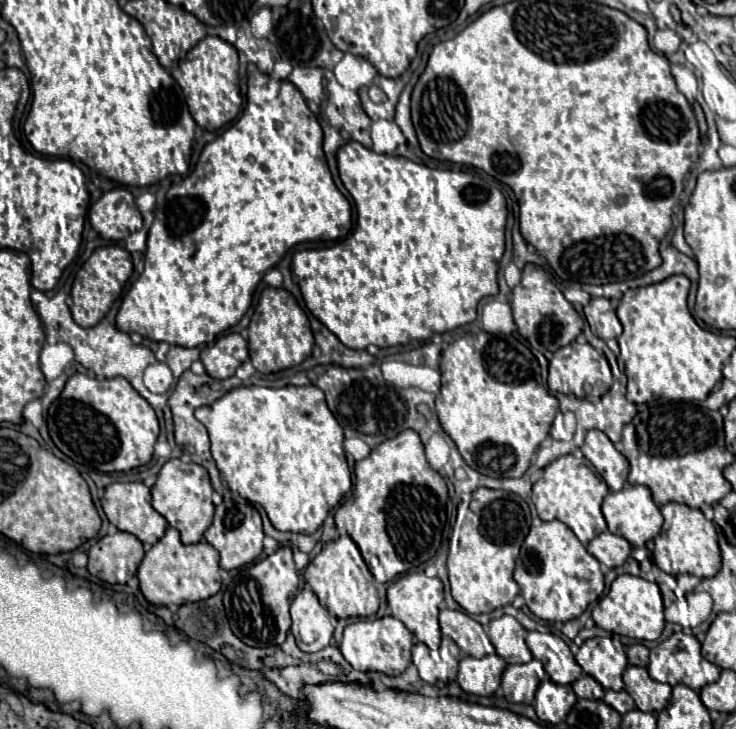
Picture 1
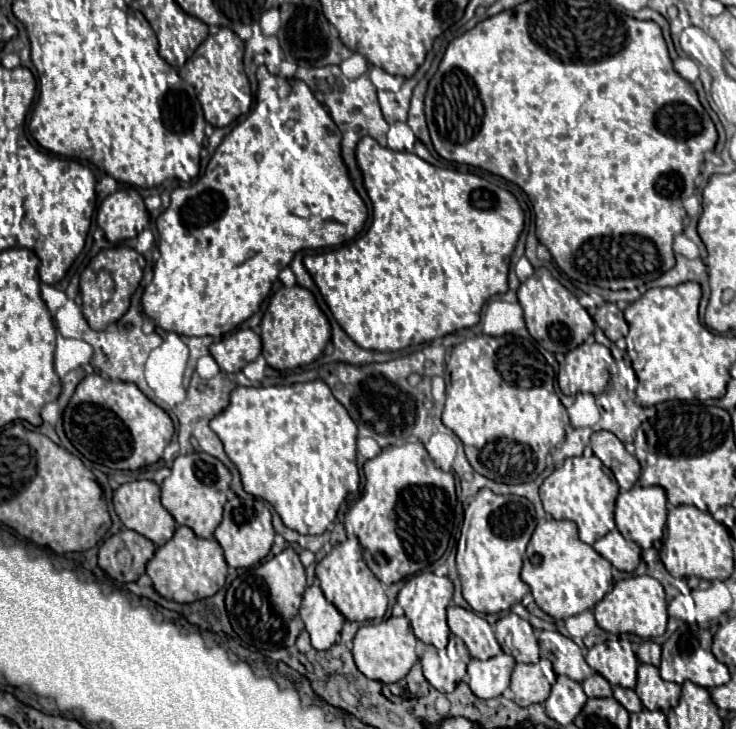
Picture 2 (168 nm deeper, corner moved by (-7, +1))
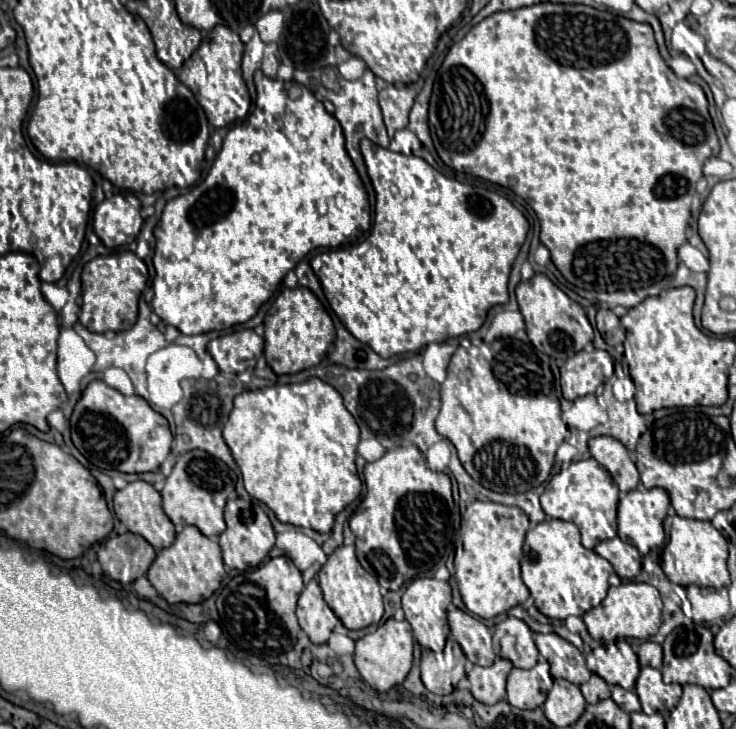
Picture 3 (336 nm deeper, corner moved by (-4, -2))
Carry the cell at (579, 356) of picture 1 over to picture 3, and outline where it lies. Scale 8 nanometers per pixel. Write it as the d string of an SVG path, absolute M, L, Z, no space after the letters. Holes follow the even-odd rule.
M588 344L560 368L562 396L573 405L579 397L600 394L607 381L613 381L612 387L632 387L629 375L622 379L614 376L614 364L607 351Z

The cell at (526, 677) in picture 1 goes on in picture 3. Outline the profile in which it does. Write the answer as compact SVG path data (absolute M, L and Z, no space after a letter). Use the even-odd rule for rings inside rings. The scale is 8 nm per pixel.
M547 661L539 662L529 671L513 669L507 678L507 701L517 709L537 709L545 703L552 686Z

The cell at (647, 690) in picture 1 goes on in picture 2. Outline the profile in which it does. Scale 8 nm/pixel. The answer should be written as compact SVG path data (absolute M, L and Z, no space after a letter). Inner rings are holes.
M652 664L638 666L638 684L634 690L642 700L644 708L648 710L668 712L678 704L678 698L680 698L680 686L674 682L662 680L658 668Z

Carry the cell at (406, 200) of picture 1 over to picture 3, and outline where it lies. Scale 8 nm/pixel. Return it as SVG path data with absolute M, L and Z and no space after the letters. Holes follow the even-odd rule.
M369 139L361 141L361 155L377 195L375 229L365 241L330 249L311 261L329 305L353 337L381 357L419 351L427 343L477 331L493 305L509 301L509 273L529 231L525 215L489 189L447 179L421 157L393 153Z

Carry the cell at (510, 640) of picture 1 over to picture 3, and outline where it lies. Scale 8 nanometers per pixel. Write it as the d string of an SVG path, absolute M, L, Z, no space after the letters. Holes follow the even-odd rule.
M507 617L495 625L493 647L497 649L499 657L509 659L519 669L531 669L539 661L533 631L517 617Z

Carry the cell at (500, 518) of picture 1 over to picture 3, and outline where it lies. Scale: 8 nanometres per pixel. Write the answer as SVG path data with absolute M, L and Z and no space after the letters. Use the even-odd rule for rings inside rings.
M475 501L462 514L458 533L461 543L455 549L454 567L455 579L469 613L489 619L509 611L515 605L525 603L525 599L529 597L529 589L522 581L520 562L523 557L523 541L525 541L527 529L529 529L529 519L517 507L507 507L491 501Z

